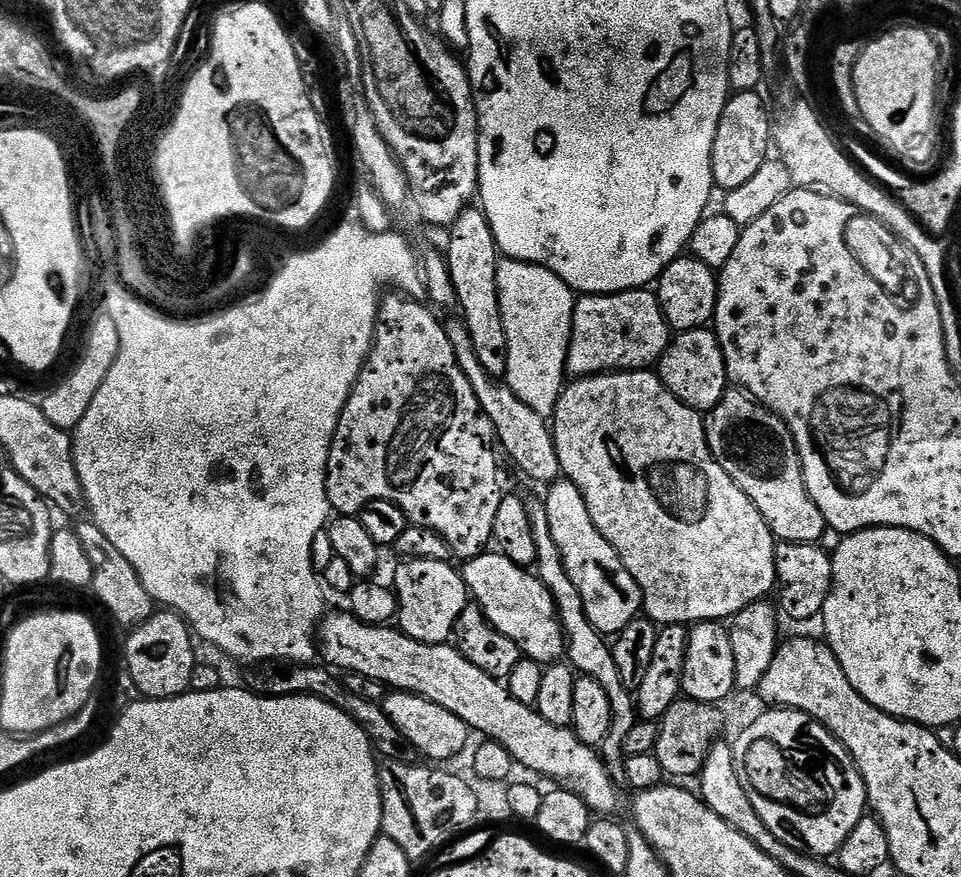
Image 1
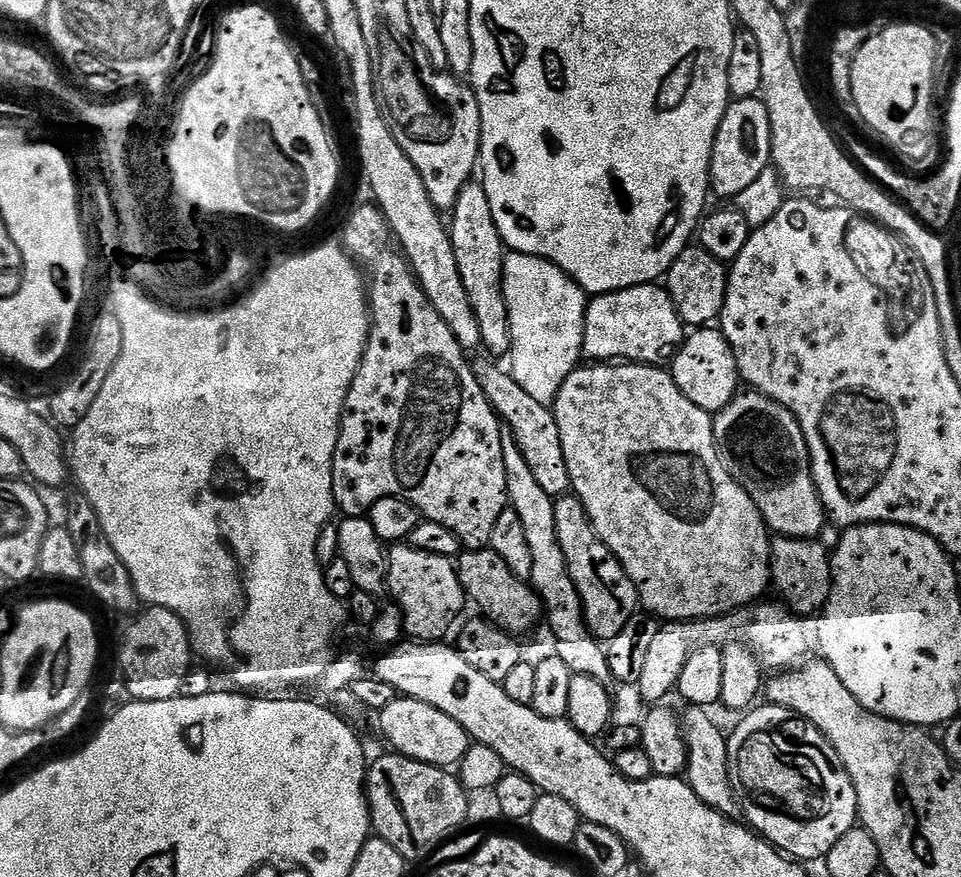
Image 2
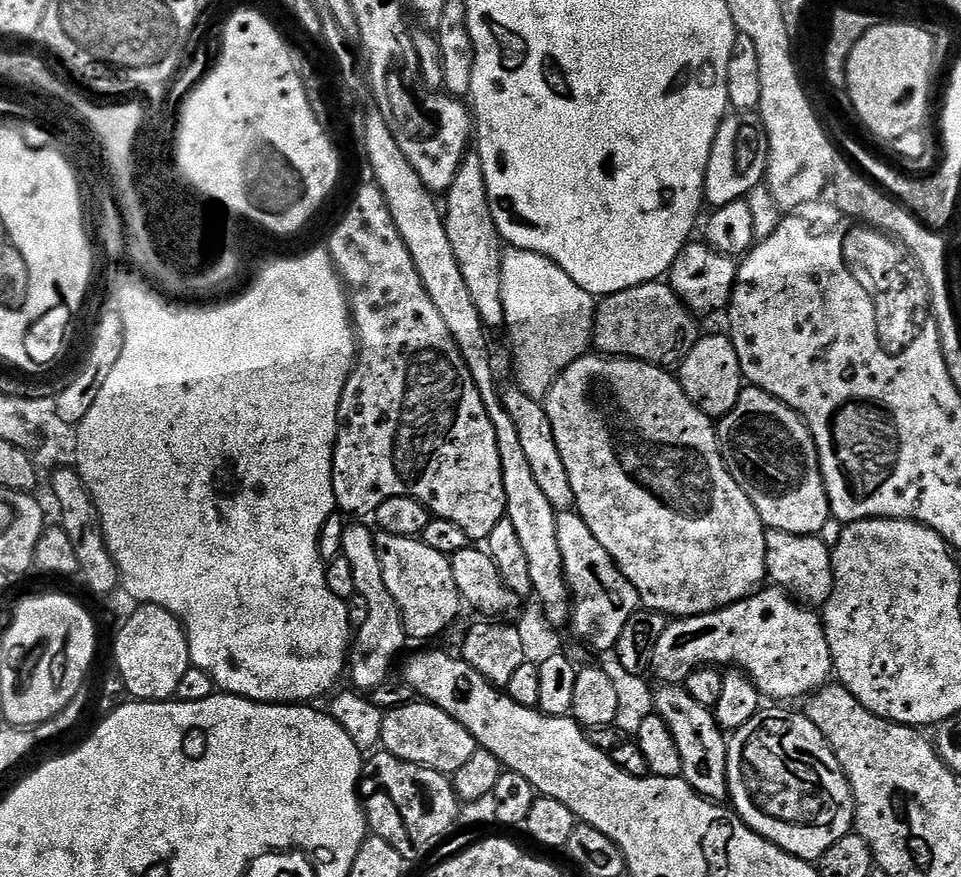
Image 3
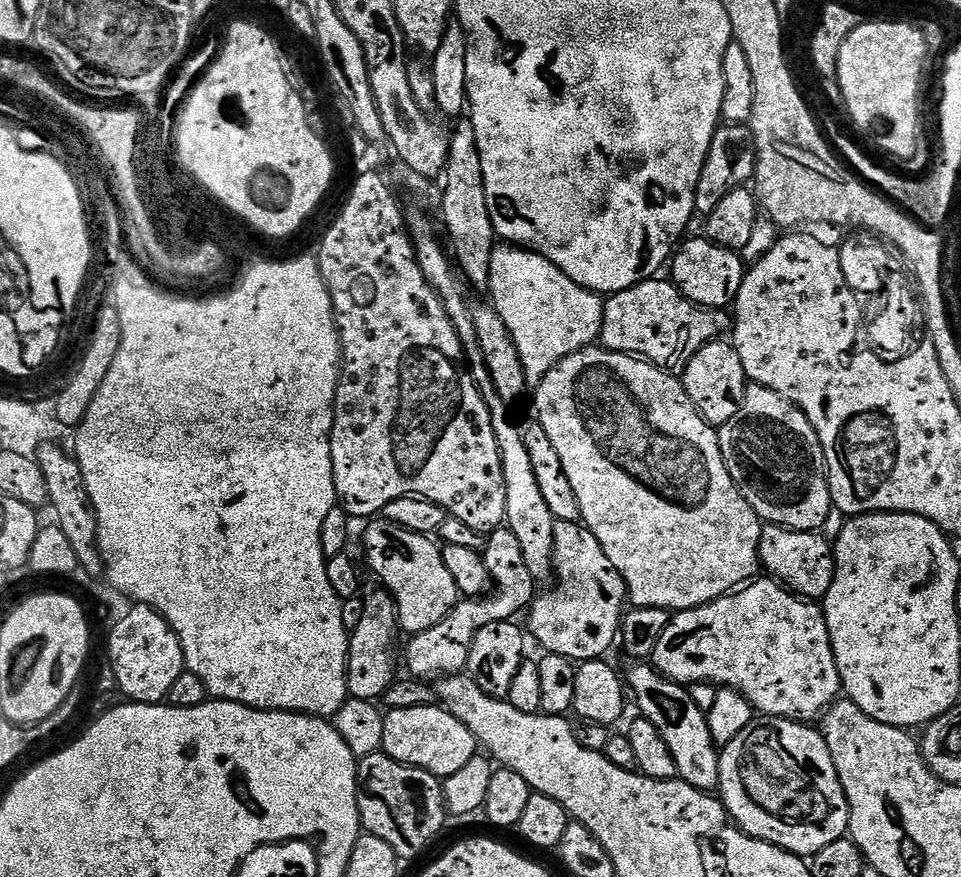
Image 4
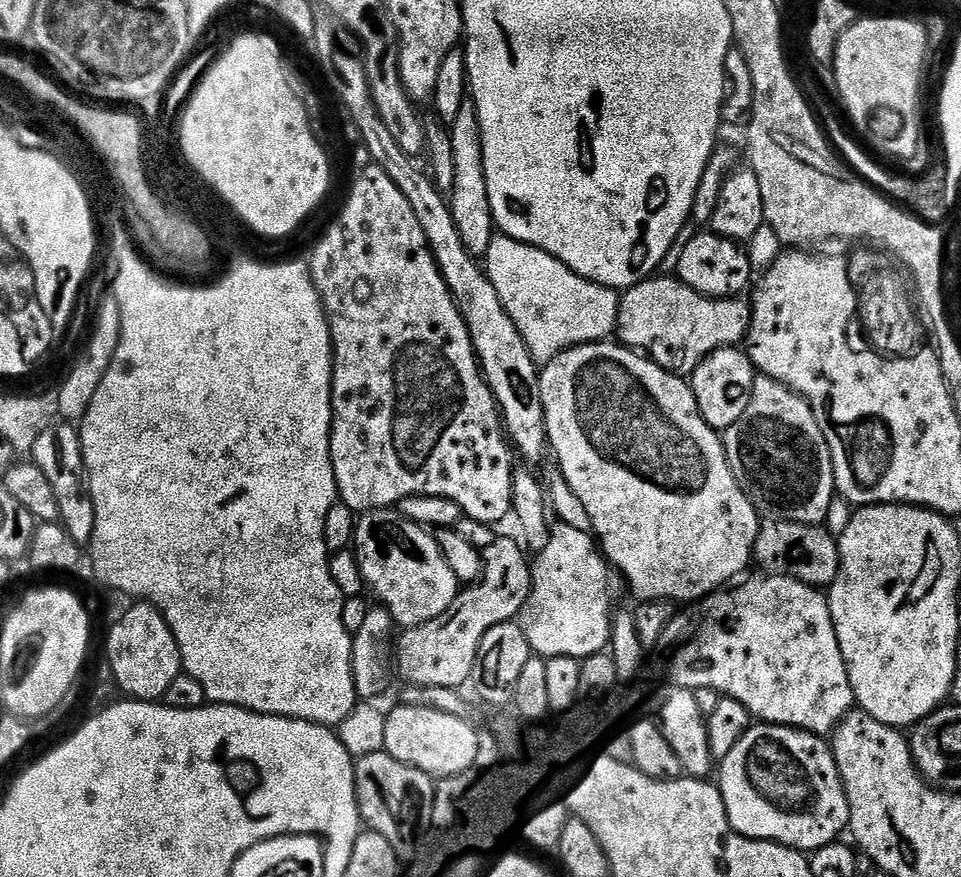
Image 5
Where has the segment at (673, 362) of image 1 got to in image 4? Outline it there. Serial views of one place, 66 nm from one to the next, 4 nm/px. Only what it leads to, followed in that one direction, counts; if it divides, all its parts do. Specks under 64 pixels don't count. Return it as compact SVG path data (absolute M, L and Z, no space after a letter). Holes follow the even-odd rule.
M717 338L702 346L702 350L690 357L682 369L682 383L690 402L694 402L705 422L713 426L730 422L730 418L738 414L750 383L736 347L731 342L724 341L723 344L722 341Z

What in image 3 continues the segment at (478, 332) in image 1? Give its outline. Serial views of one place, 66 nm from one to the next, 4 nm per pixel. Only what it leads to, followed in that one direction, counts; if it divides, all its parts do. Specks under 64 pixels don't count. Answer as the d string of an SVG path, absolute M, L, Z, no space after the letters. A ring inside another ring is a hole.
M469 150L464 161L454 174L446 195L442 200L446 238L454 250L454 258L462 270L462 278L470 289L470 298L478 314L482 314L485 329L504 328L504 307L502 306L502 258L506 251L500 239L500 231L490 210L490 198L486 190L486 174L482 174L482 158L479 152Z

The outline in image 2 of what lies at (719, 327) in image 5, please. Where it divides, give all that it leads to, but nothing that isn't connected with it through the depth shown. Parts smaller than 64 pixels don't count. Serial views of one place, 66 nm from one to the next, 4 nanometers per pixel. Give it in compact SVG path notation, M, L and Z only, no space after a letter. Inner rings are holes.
M659 283L596 294L589 299L584 319L584 356L589 361L660 366L671 361L685 339L686 326L674 310L667 287Z

